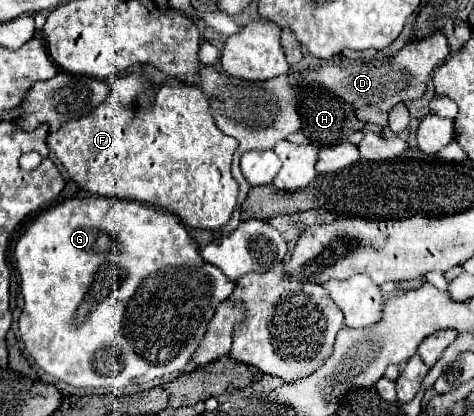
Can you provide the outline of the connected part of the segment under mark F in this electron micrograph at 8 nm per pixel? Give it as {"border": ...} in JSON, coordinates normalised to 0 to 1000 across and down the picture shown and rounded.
{"border":[[[342,204],[329,219],[325,257],[312,267],[283,267],[283,257],[253,257],[236,228],[186,281],[139,296],[118,320],[101,325],[101,353],[118,368],[148,425],[181,459],[203,469],[278,478],[325,493],[384,526],[405,550],[468,550],[502,498],[502,435],[489,425],[485,397],[502,339],[473,325],[447,291],[439,238],[418,209],[359,209]]]}

